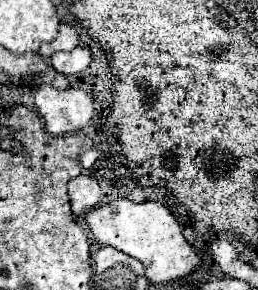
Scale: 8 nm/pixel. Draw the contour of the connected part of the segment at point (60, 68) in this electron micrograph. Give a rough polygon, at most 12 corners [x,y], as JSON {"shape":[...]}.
{"shape":[[76,47],[52,55],[52,67],[74,75],[90,65],[90,51]]}

